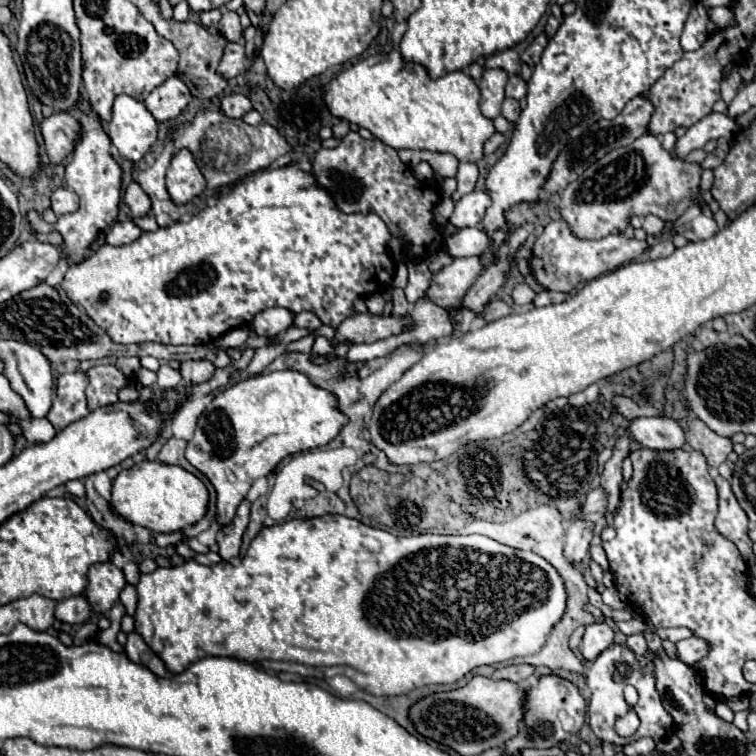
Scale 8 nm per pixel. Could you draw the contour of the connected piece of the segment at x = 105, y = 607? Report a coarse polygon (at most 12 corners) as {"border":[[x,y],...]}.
{"border":[[111,561],[89,567],[85,597],[99,615],[119,601],[125,575]]}

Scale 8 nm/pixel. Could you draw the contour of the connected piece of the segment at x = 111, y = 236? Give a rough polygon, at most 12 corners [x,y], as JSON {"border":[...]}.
{"border":[[117,221],[107,231],[109,245],[127,245],[141,237],[131,221]]}

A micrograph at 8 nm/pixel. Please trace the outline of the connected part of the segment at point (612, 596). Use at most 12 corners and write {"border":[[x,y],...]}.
{"border":[[615,586],[602,593],[605,605],[622,609],[626,603],[620,599]]}

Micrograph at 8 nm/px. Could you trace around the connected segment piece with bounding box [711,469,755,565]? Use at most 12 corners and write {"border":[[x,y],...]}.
{"border":[[717,469],[719,491],[715,527],[737,545],[747,565],[755,563],[747,535],[747,515],[731,485]]}

